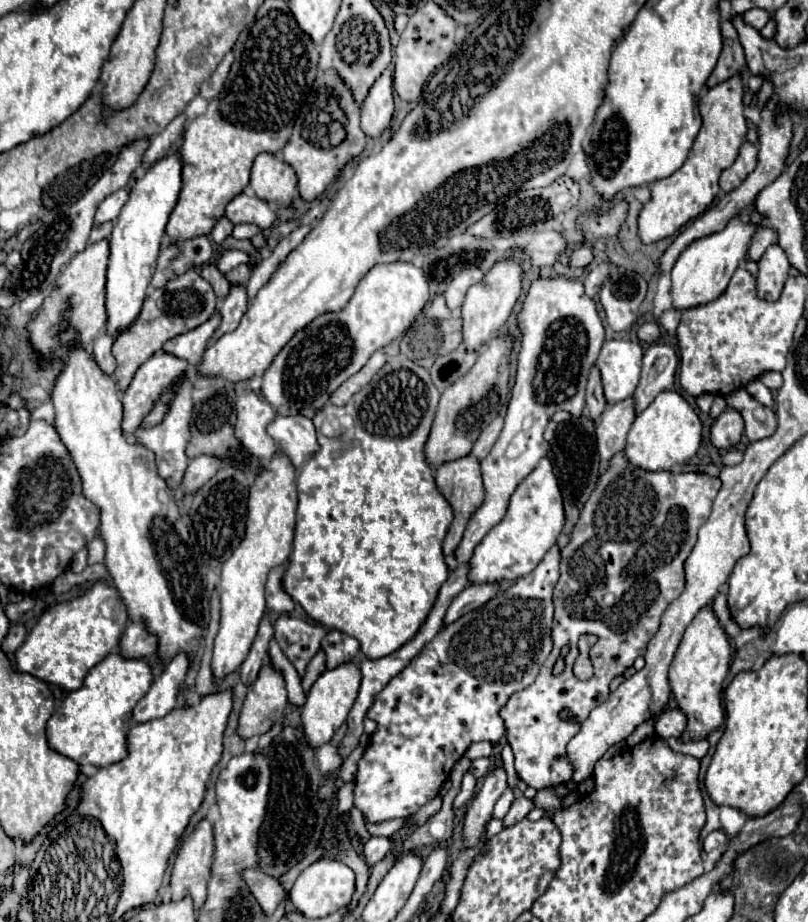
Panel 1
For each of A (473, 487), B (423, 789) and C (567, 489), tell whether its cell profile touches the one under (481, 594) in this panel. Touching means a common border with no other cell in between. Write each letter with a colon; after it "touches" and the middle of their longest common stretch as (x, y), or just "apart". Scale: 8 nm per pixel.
A: apart
B: touches (474, 609)
C: apart

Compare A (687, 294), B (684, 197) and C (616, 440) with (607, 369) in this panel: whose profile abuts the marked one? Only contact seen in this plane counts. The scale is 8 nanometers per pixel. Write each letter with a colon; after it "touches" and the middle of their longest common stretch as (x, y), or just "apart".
A: apart
B: apart
C: touches (621, 400)

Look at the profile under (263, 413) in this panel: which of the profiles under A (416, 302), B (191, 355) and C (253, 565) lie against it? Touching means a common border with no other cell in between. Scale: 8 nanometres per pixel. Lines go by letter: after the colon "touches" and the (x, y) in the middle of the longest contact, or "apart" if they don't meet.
A: touches (268, 403)
B: apart
C: touches (272, 458)

